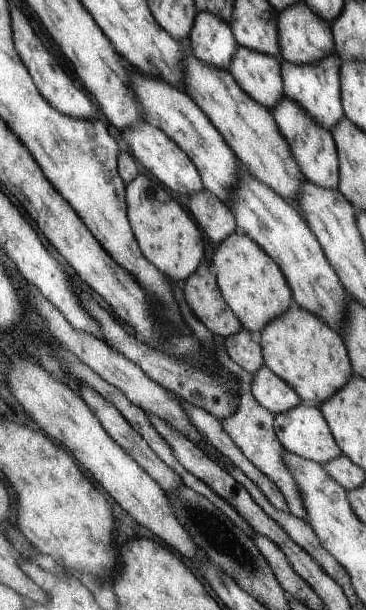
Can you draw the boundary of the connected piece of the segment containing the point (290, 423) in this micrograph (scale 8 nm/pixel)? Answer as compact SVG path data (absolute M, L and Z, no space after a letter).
M298 404L289 411L284 411L274 415L274 430L286 451L290 451L302 458L324 464L329 460L336 459L343 454L334 438L333 431L329 427L321 409L317 407L304 406Z

